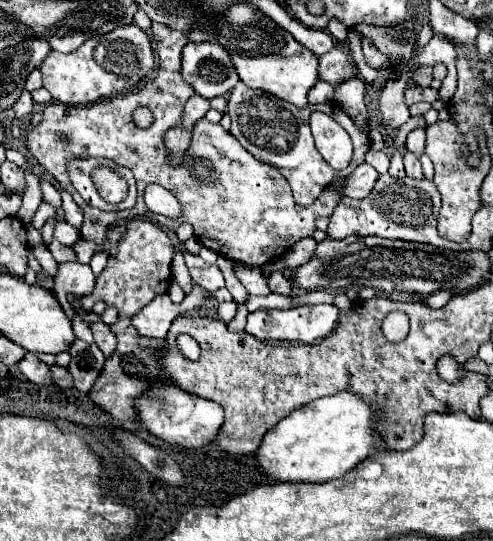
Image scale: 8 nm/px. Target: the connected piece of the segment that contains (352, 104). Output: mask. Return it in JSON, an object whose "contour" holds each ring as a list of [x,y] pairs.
{"contour":[[[350,79],[344,81],[342,85],[336,87],[336,103],[340,103],[340,107],[346,111],[348,117],[352,117],[352,121],[358,127],[368,127],[368,109],[364,103],[364,97],[369,91],[380,91],[384,89],[386,79],[376,79],[372,83],[366,83],[362,79]]]}

